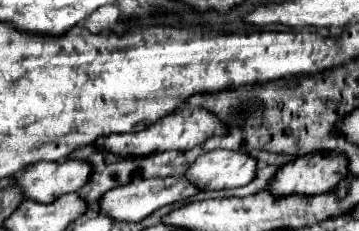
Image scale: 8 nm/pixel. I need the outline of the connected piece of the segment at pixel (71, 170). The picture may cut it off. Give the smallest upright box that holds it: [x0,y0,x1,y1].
[16,160,94,204]

